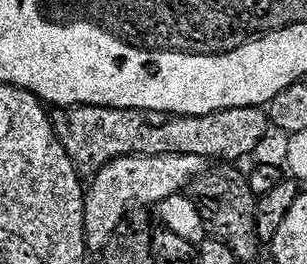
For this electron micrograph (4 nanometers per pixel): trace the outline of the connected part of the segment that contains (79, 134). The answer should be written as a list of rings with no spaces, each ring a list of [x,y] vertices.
[[[69,106],[60,108],[51,115],[52,126],[56,130],[58,140],[66,148],[70,160],[81,172],[95,172],[103,168],[107,162],[119,158],[128,158],[131,154],[138,156],[158,156],[159,154],[185,154],[186,156],[202,156],[205,160],[217,158],[220,164],[236,164],[239,158],[248,158],[264,142],[270,131],[268,115],[261,107],[243,106],[219,110],[213,114],[202,116],[173,116],[167,125],[157,128],[147,123],[145,111],[119,110],[113,106]]]

